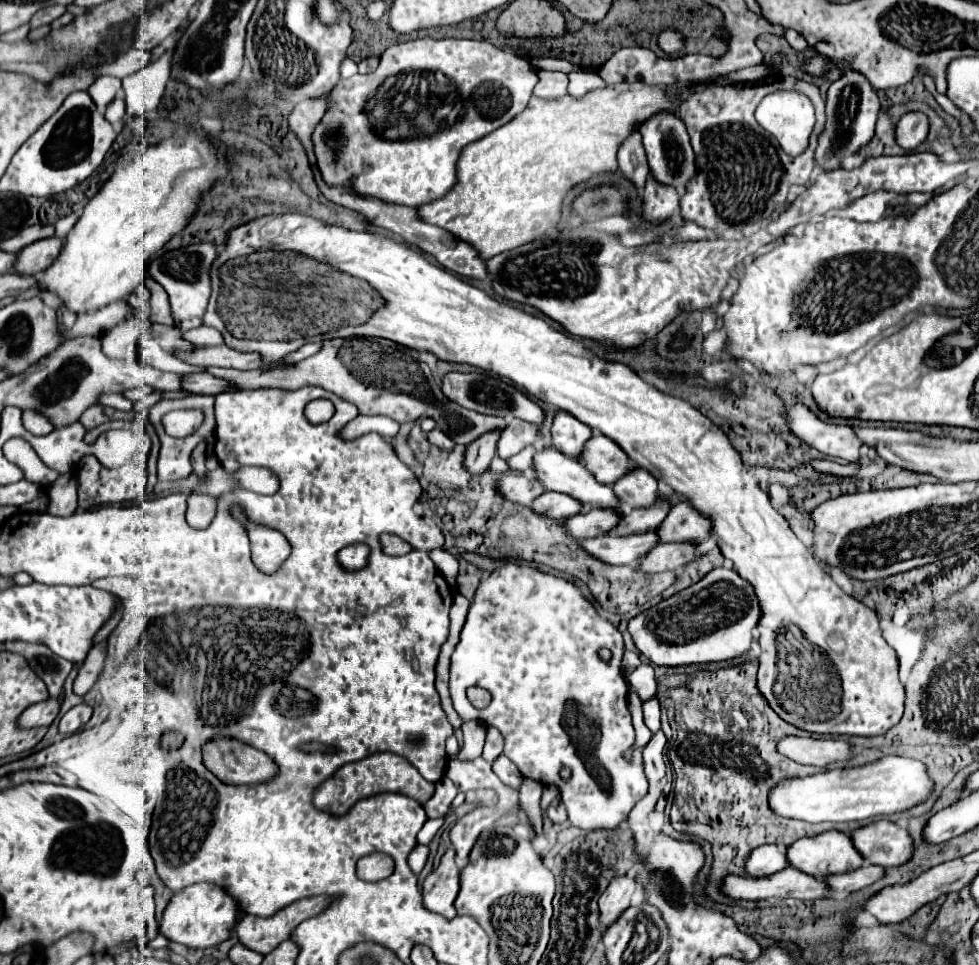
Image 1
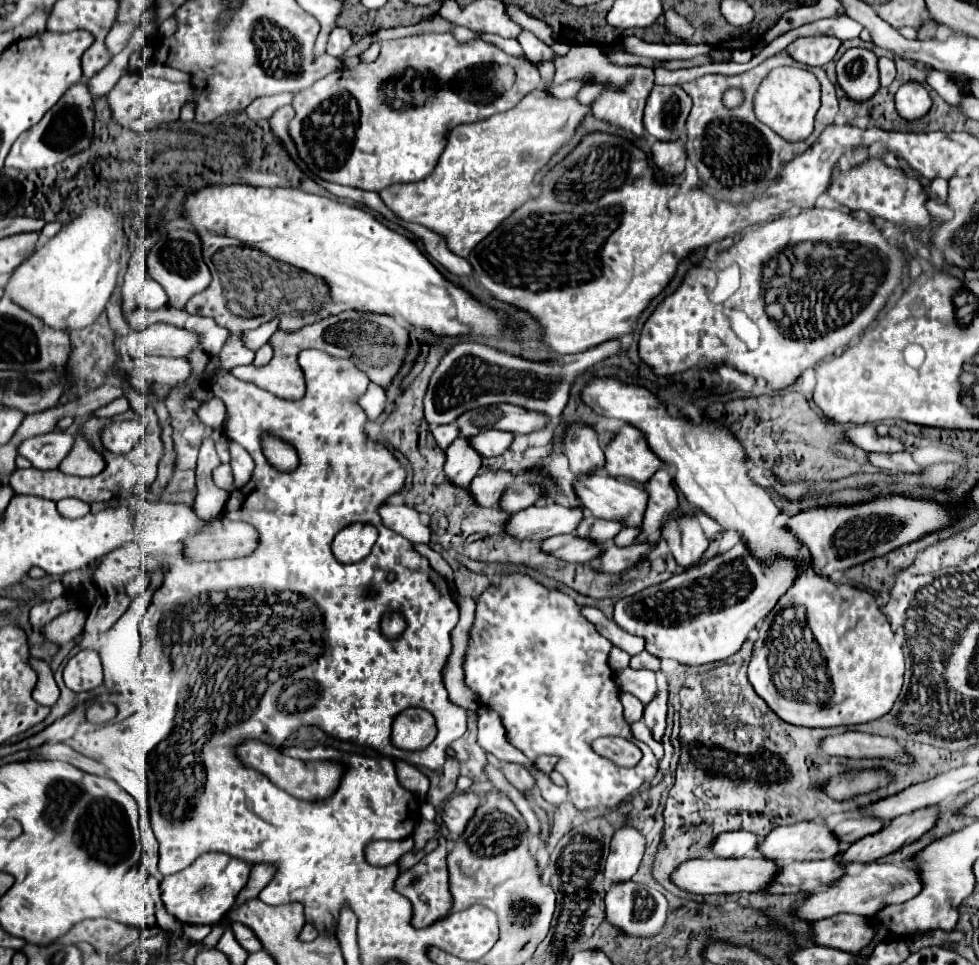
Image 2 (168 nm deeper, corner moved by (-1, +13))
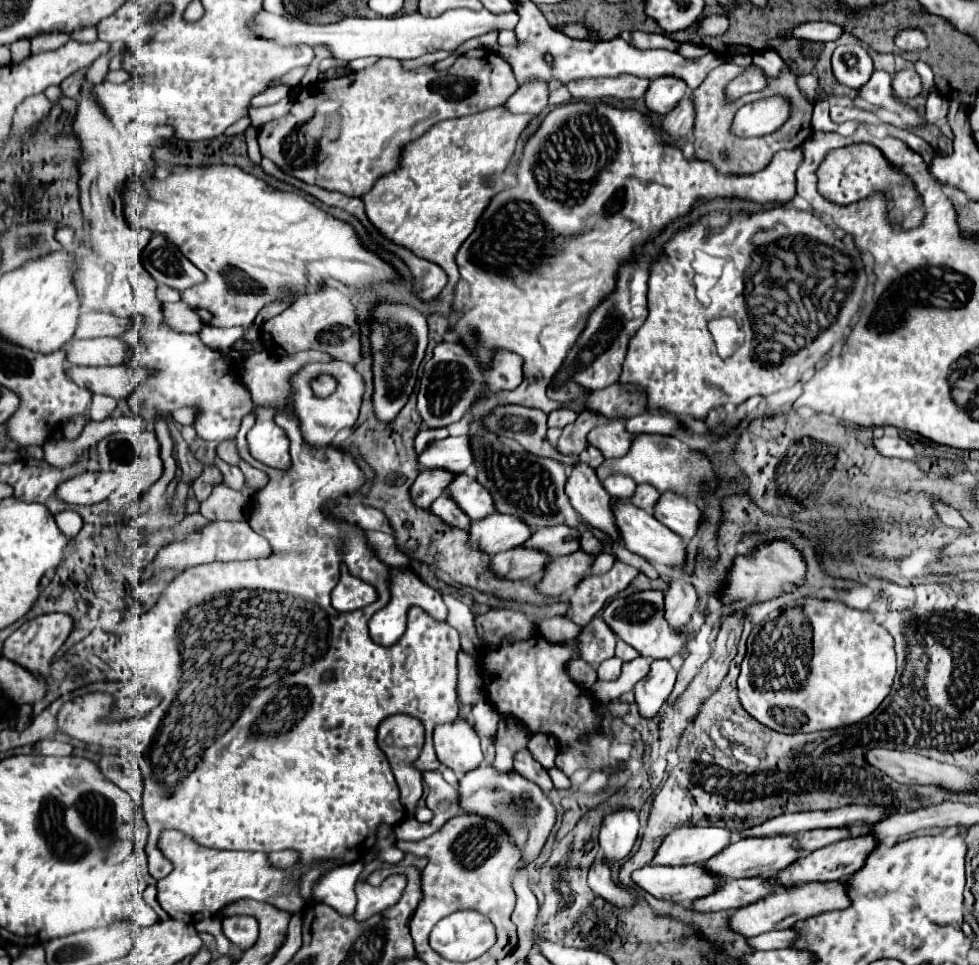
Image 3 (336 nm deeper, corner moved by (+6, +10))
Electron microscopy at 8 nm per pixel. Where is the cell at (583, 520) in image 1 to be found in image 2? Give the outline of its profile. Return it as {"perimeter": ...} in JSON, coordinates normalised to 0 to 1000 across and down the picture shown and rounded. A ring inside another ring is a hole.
{"perimeter":[[[539,524],[515,541],[515,551],[529,560],[556,560],[568,553],[582,553],[594,539],[592,526]]]}

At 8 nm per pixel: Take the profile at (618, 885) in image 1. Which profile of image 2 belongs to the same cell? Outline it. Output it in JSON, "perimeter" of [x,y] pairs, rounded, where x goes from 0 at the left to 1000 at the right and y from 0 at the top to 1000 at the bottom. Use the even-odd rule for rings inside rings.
{"perimeter":[[[646,856],[631,858],[623,873],[623,885],[619,891],[617,912],[619,914],[644,912],[652,902],[652,895],[658,885],[658,877],[660,877],[660,868],[656,862],[652,862]]]}

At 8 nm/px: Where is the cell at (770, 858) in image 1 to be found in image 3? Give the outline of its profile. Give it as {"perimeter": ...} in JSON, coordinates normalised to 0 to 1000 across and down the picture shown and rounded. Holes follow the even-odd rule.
{"perimeter":[[[698,857],[687,863],[683,863],[677,872],[677,876],[671,880],[671,886],[667,890],[667,896],[718,896],[724,888],[730,888],[736,884],[736,880],[745,878],[749,872],[749,863],[745,859],[736,857]]]}

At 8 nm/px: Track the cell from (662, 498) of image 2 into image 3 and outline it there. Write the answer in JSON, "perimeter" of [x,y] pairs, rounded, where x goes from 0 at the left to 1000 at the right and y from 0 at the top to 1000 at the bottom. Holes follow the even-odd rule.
{"perimeter":[[[687,509],[675,511],[669,527],[669,538],[683,546],[687,552],[696,554],[700,561],[704,561],[712,552],[712,544],[716,538],[716,530],[710,523],[710,519],[692,513]]]}

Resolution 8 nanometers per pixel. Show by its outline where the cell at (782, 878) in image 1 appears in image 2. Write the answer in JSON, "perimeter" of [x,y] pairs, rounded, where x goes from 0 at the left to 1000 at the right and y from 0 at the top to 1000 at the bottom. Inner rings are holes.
{"perimeter":[[[770,887],[770,889],[725,889],[725,891],[701,891],[697,893],[686,906],[684,914],[693,920],[705,924],[705,926],[766,926],[776,924],[778,918],[784,918],[789,912],[789,906],[793,906],[791,893],[784,893],[782,889]]]}

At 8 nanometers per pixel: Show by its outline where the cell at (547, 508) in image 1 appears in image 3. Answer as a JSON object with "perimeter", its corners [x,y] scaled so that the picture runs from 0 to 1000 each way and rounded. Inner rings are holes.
{"perimeter":[[[477,490],[467,492],[467,496],[459,503],[459,511],[483,540],[506,532],[502,511],[495,505],[491,505],[485,494],[479,494]]]}

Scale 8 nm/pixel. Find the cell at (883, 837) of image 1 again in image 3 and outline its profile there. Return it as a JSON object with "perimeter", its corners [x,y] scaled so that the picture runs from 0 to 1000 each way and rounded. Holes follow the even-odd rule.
{"perimeter":[[[849,857],[849,859],[830,859],[824,863],[814,865],[816,867],[816,878],[820,884],[828,884],[832,880],[839,880],[843,876],[855,874],[863,867],[867,867],[869,861],[867,859],[857,859],[857,857]]]}

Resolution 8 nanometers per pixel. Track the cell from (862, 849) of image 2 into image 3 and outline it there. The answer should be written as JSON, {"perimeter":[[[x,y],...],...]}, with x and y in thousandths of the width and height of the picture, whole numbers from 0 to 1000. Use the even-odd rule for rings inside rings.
{"perimeter":[[[865,867],[861,872],[845,876],[841,880],[828,882],[826,886],[812,892],[806,901],[792,907],[790,911],[802,919],[812,919],[816,915],[826,915],[826,913],[861,913],[861,911],[867,911],[871,905],[875,905],[875,901],[879,901],[884,896],[888,884],[892,880],[896,880],[896,876],[898,876],[898,872],[892,872],[892,867]]]}

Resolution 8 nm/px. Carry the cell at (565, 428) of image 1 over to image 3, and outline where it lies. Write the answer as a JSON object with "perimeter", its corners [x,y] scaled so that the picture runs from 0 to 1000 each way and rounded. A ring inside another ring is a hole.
{"perimeter":[[[593,478],[593,482],[585,482],[581,486],[581,494],[577,501],[577,511],[585,523],[585,527],[596,536],[598,542],[620,550],[624,556],[632,559],[626,530],[622,525],[624,513],[618,509],[614,498],[608,492],[608,486]]]}

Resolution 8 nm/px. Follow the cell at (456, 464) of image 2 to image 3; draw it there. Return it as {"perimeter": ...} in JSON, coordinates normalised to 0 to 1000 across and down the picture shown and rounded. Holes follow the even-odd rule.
{"perimeter":[[[434,486],[428,490],[420,505],[420,515],[428,525],[438,525],[446,515],[455,511],[455,503],[463,498],[467,490],[453,490],[453,486]]]}

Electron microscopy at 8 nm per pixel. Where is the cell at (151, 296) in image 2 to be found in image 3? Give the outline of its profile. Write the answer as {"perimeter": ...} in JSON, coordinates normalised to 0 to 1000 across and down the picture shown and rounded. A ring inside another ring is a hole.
{"perimeter":[[[162,295],[160,297],[160,310],[162,312],[183,312],[185,310],[185,304],[179,302],[179,299],[173,299],[169,295]]]}

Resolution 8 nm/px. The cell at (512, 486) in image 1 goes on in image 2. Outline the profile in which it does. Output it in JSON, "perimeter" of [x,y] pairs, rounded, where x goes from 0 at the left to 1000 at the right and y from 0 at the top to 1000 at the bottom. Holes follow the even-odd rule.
{"perimeter":[[[496,487],[494,491],[486,493],[480,504],[478,510],[482,512],[484,520],[492,526],[505,524],[511,518],[511,512],[515,508],[515,504],[519,504],[519,499],[525,499],[525,491],[519,487]]]}

